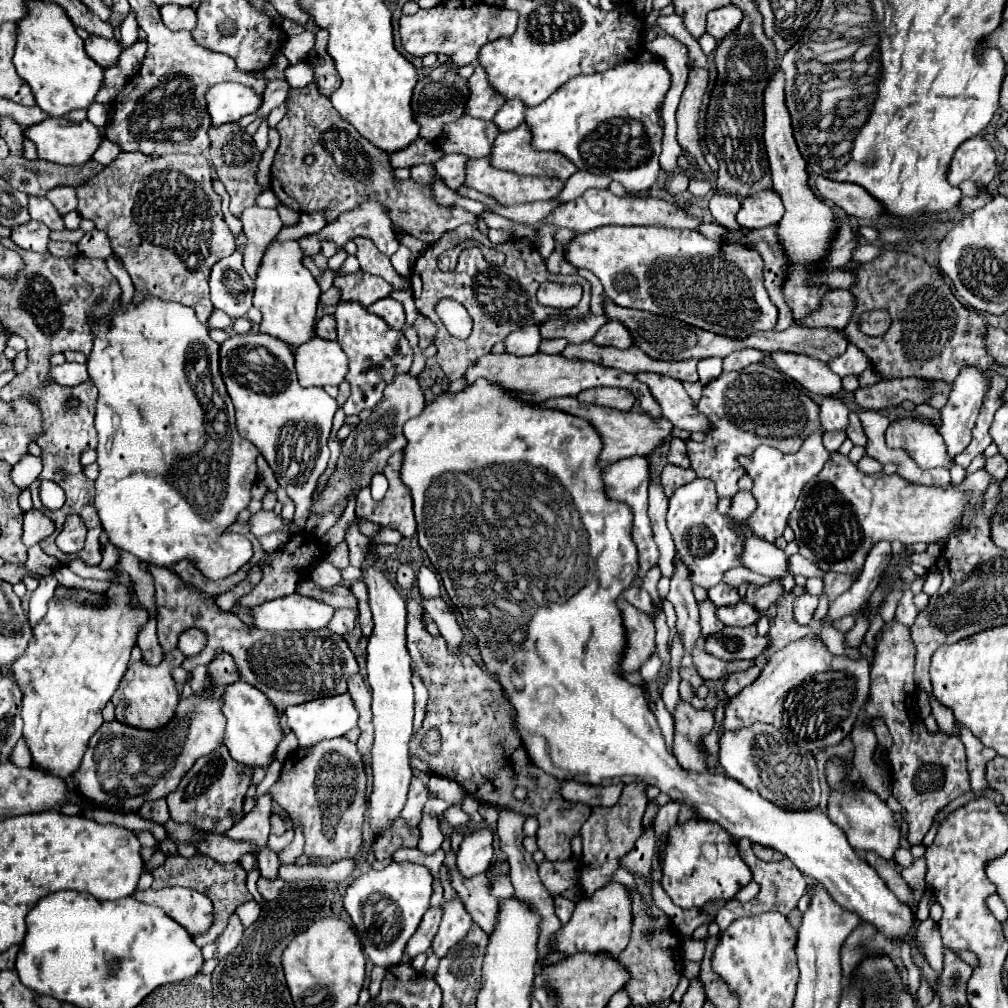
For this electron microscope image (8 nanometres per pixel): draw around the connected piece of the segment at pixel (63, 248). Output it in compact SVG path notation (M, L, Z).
M50 242L48 250L54 256L74 256L78 252L76 244L72 244L72 242Z

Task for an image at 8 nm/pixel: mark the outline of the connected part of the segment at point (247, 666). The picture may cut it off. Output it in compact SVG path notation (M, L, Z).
M146 566L146 572L154 578L156 588L156 620L158 640L164 652L172 652L184 626L196 626L208 634L208 646L228 652L240 672L240 680L256 686L266 698L284 712L290 704L304 704L322 696L336 696L348 692L346 682L358 674L354 654L342 636L328 632L328 628L314 632L264 632L242 624L242 620L230 612L218 610L214 598L200 596L194 588L188 588L172 570L160 566Z

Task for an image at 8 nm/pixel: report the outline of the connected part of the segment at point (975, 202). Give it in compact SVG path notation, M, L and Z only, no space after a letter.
M980 194L976 198L964 198L964 200L960 200L960 214L966 216L966 214L982 208L988 202L990 202L990 196L986 196L986 194Z

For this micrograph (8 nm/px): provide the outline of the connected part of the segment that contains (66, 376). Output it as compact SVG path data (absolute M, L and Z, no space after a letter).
M62 364L62 366L52 366L48 370L48 376L60 384L60 386L78 386L88 380L88 370L86 364Z

